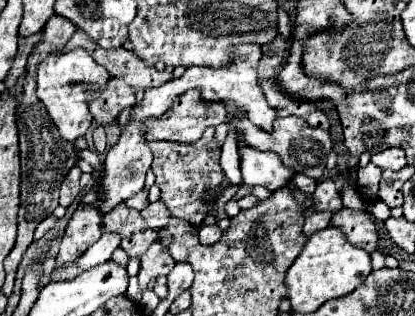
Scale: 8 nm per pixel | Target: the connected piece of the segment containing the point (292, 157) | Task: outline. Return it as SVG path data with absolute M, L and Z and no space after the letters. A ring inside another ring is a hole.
M231 112L231 116L237 118L237 132L241 132L241 138L257 148L257 150L271 150L275 152L281 162L291 168L295 174L305 174L309 178L315 178L319 180L323 174L325 174L325 164L327 164L327 156L333 148L333 140L331 140L331 134L327 130L321 130L321 128L313 128L309 126L303 118L297 118L297 116L287 116L287 118L279 118L273 126L273 132L265 132L265 130L259 130L253 122L249 122L245 116L237 114L237 112Z

